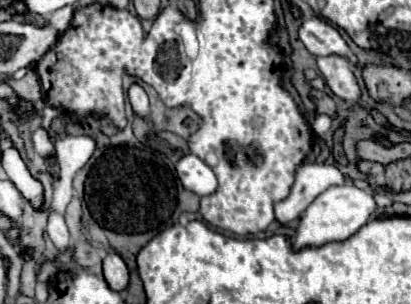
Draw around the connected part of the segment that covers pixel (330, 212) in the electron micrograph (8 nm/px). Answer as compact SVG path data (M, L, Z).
M333 185L327 191L323 191L303 213L303 217L299 219L299 227L295 231L291 249L293 251L301 251L305 247L321 247L325 243L331 241L345 241L349 239L353 233L357 233L357 229L361 229L361 225L365 225L369 221L369 215L375 211L375 201L373 195L369 191L363 191L355 185Z

